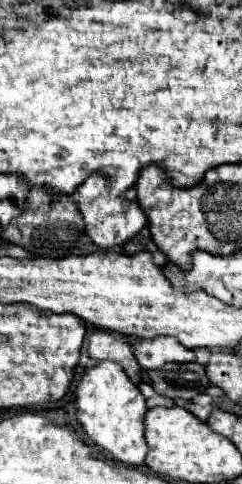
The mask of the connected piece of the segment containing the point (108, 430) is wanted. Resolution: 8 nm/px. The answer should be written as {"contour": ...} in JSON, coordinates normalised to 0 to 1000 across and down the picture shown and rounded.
{"contour":[[[413,748],[405,756],[355,764],[347,781],[314,798],[314,843],[322,872],[347,880],[355,897],[388,917],[446,930],[471,950],[529,963],[587,963],[612,938],[612,917],[595,901],[595,860],[612,851],[603,822],[562,793],[521,781],[521,769],[488,748]]]}

